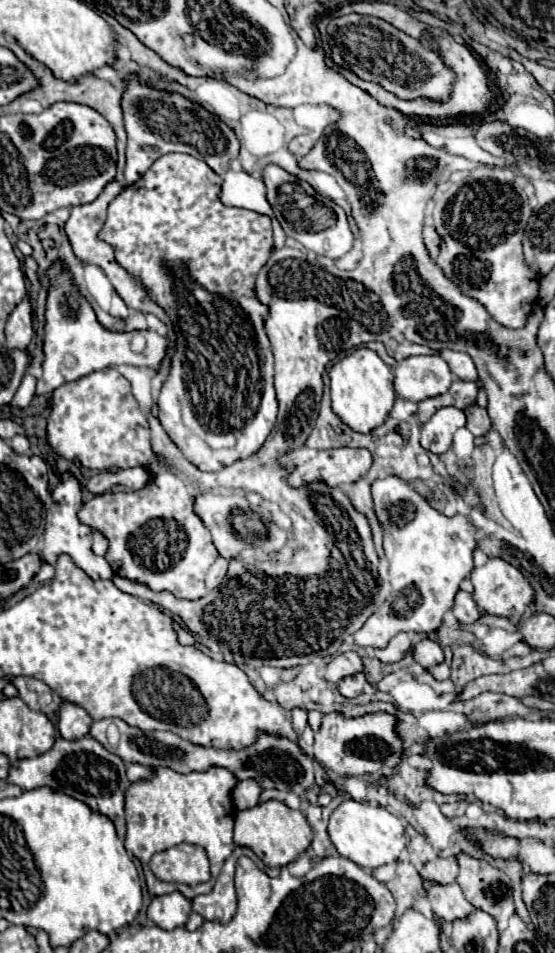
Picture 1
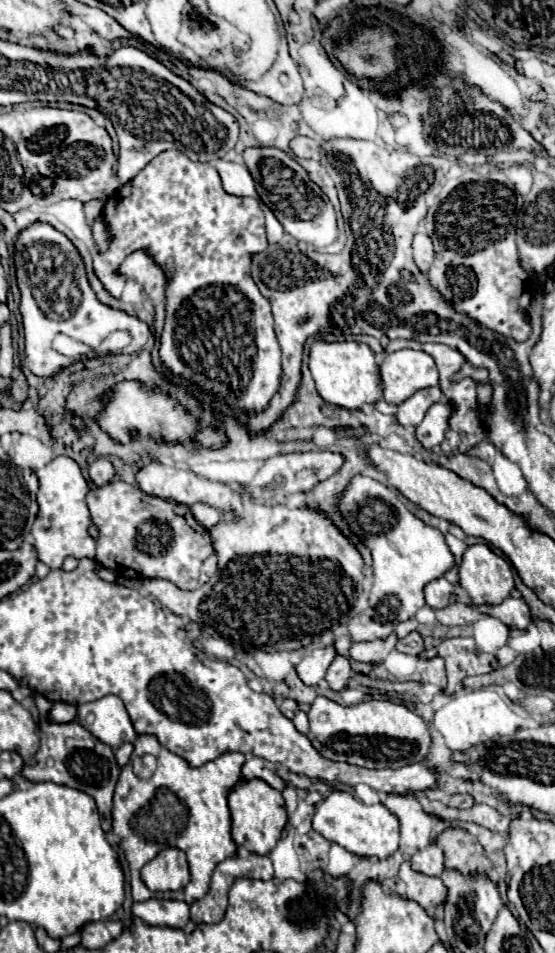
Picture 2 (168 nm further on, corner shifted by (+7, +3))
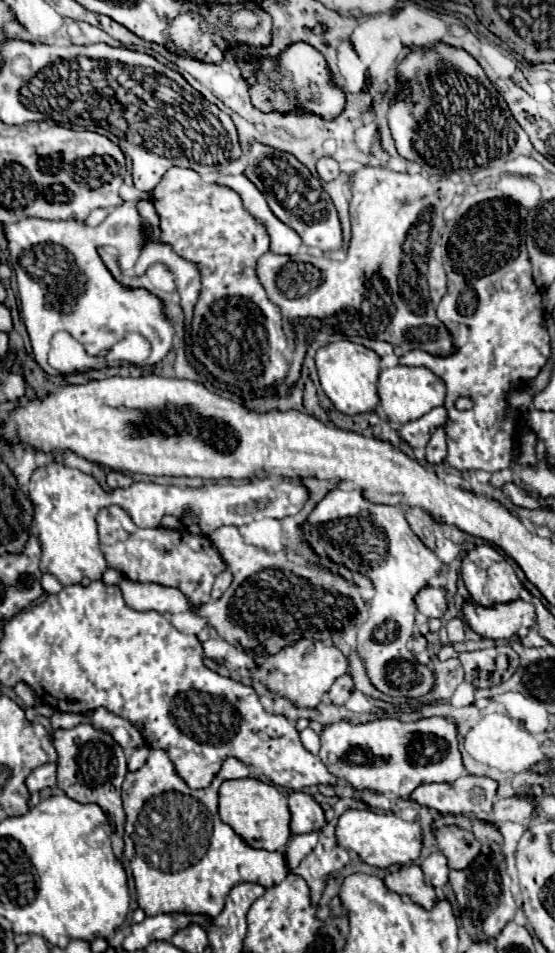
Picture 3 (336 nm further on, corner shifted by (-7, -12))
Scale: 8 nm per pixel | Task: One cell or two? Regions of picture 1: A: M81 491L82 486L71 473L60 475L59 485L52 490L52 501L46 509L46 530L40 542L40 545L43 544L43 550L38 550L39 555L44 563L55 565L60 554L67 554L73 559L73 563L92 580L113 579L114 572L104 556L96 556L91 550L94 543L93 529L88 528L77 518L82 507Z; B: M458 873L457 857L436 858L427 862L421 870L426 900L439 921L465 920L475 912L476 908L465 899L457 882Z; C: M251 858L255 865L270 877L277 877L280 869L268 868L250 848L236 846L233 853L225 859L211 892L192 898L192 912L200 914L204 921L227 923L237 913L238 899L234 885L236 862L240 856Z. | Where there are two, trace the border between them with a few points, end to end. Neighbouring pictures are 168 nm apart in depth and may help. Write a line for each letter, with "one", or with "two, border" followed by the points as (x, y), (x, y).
A: one
B: two, border (424, 881), (428, 880), (442, 884), (456, 881)
C: one

